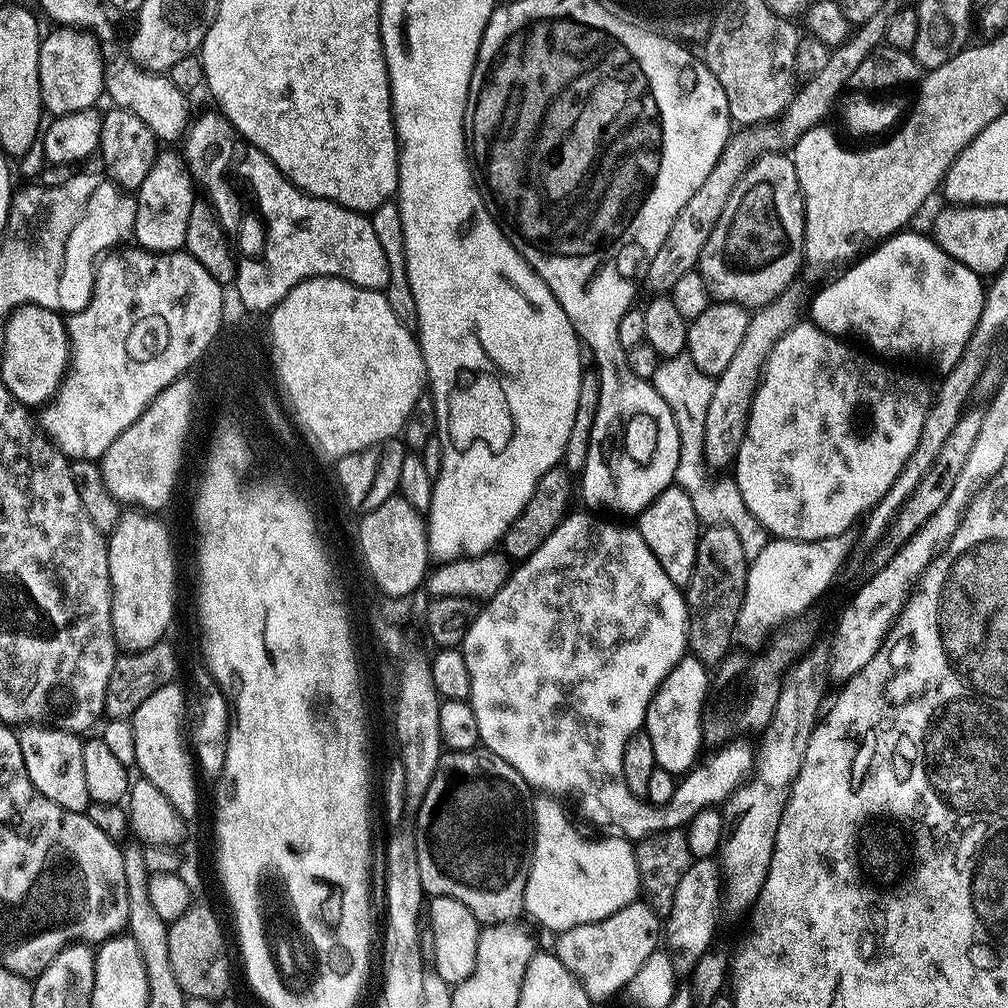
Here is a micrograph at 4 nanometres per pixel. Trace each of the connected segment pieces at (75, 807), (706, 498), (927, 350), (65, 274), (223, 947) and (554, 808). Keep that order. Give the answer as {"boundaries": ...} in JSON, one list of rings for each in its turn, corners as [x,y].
{"boundaries":[[[[29,722],[19,729],[18,735],[22,762],[26,762],[26,774],[33,786],[50,798],[50,802],[71,812],[87,813],[90,801],[86,790],[86,773],[82,767],[84,740],[77,733],[44,722]]],[[[687,354],[669,356],[661,359],[654,370],[652,385],[658,390],[660,399],[668,407],[669,412],[674,414],[674,422],[678,426],[678,438],[680,439],[680,457],[678,458],[678,470],[676,471],[675,483],[683,488],[684,493],[694,502],[696,516],[705,525],[725,524],[731,530],[738,533],[744,540],[757,527],[756,519],[750,510],[746,510],[746,504],[742,502],[742,496],[738,490],[735,479],[720,480],[717,484],[704,484],[705,469],[702,467],[702,453],[704,451],[704,423],[706,422],[706,410],[710,410],[710,398],[714,394],[713,377],[707,376],[702,370],[694,366],[694,362]]],[[[901,230],[880,241],[851,267],[841,271],[841,276],[833,284],[826,285],[813,298],[810,320],[833,336],[843,337],[844,332],[852,331],[868,340],[867,347],[876,354],[893,352],[896,356],[921,356],[937,368],[937,373],[943,374],[954,370],[974,334],[974,326],[978,326],[978,318],[982,318],[986,284],[974,270],[943,252],[931,235],[923,236],[912,231]]],[[[107,178],[101,179],[98,190],[90,194],[90,202],[82,218],[78,218],[78,226],[74,226],[74,230],[70,230],[70,238],[66,238],[66,254],[62,258],[62,278],[58,278],[58,302],[56,303],[56,308],[61,313],[77,312],[90,302],[98,261],[113,250],[119,249],[125,243],[123,240],[133,235],[135,227],[135,195],[122,190]]],[[[193,902],[176,920],[168,924],[170,970],[178,978],[178,986],[188,996],[219,1001],[232,980],[232,964],[228,961],[228,944],[220,929],[220,920],[212,908]]],[[[548,794],[537,797],[532,800],[534,839],[530,845],[528,881],[524,891],[524,911],[529,917],[532,915],[542,927],[549,928],[552,934],[559,934],[574,926],[610,918],[610,914],[622,910],[641,895],[633,841],[620,834],[608,834],[614,836],[608,836],[605,840],[587,840],[568,821],[568,816],[560,805],[563,803],[559,799]]]]}

